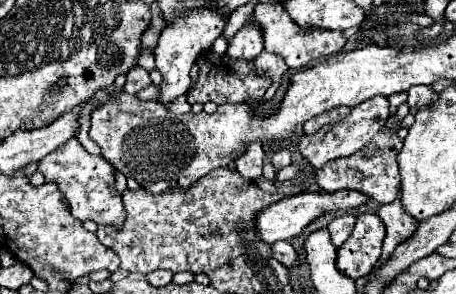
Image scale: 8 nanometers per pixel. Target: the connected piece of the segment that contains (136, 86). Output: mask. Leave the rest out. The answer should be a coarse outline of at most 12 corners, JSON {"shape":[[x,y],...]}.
{"shape":[[143,67],[127,73],[125,91],[135,95],[151,85]]}

